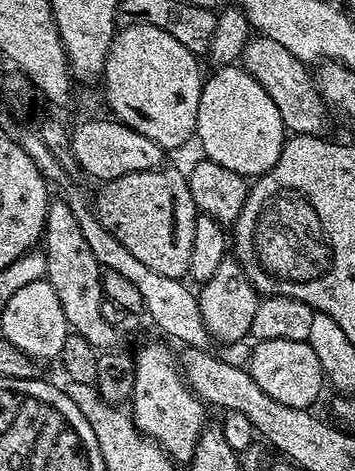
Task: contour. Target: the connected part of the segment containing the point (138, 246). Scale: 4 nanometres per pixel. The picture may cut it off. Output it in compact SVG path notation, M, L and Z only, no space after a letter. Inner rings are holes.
M172 166L130 172L102 185L99 197L94 197L93 211L99 224L149 270L165 274L165 278L183 278L189 273L189 258L193 254L193 226L197 209L193 194L189 194L186 175Z

